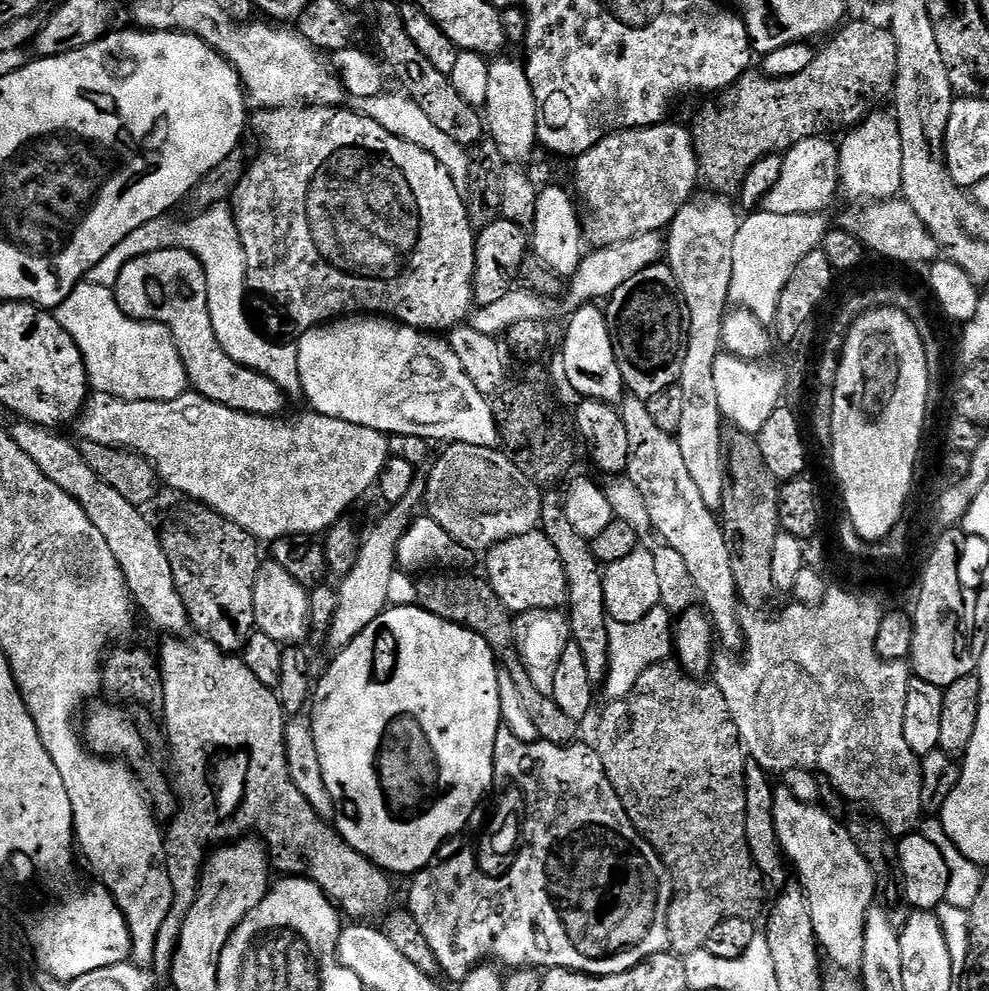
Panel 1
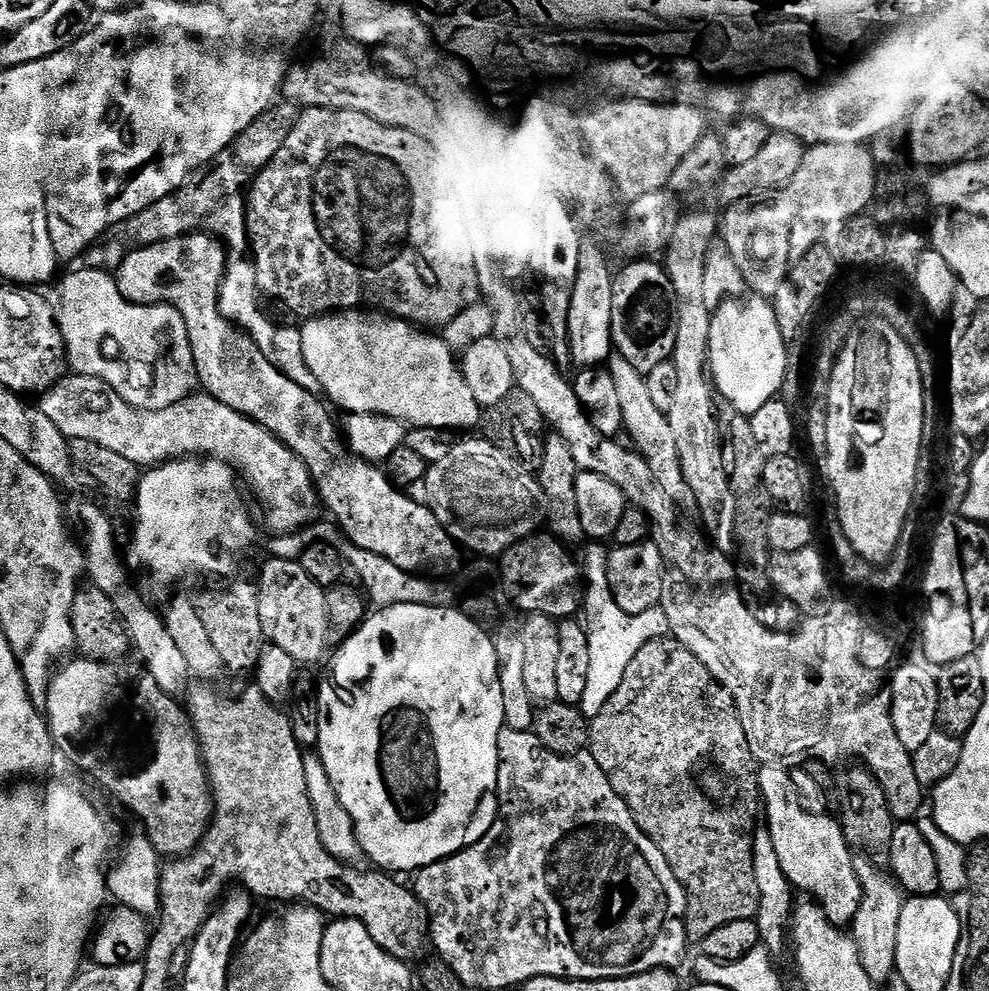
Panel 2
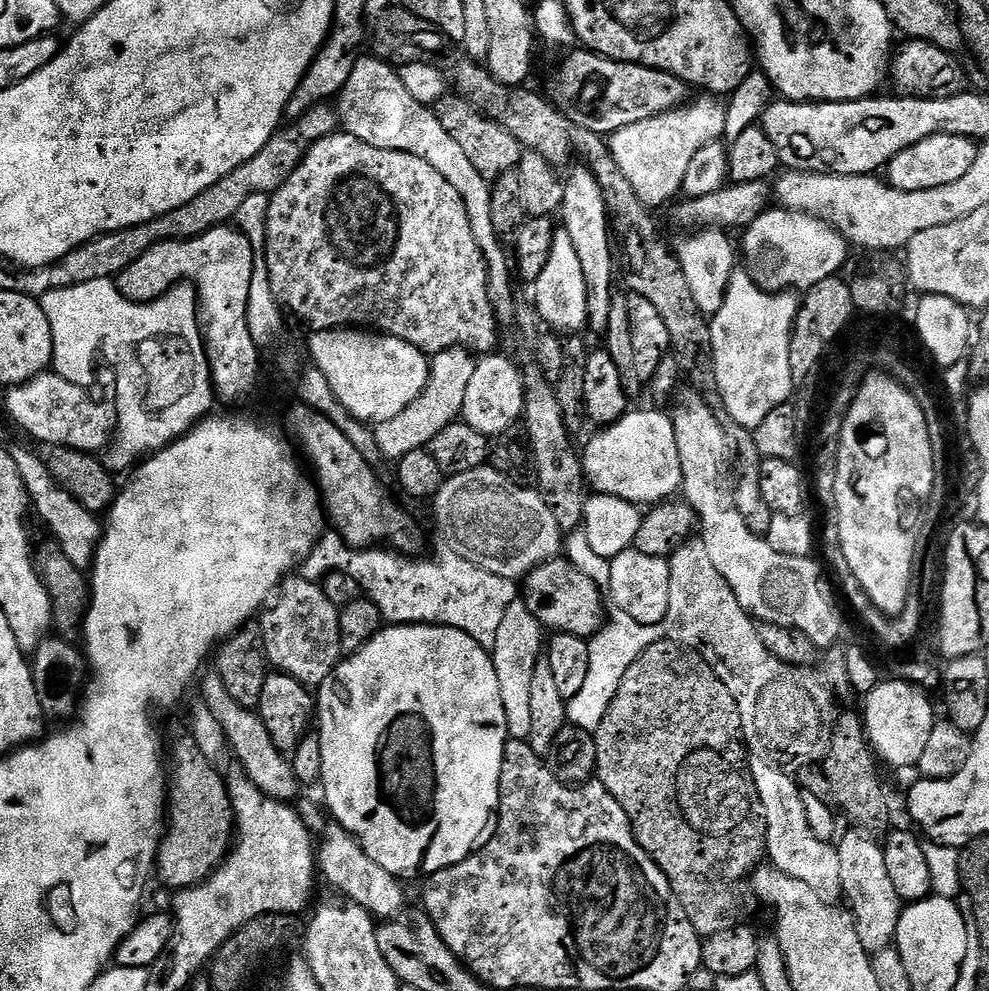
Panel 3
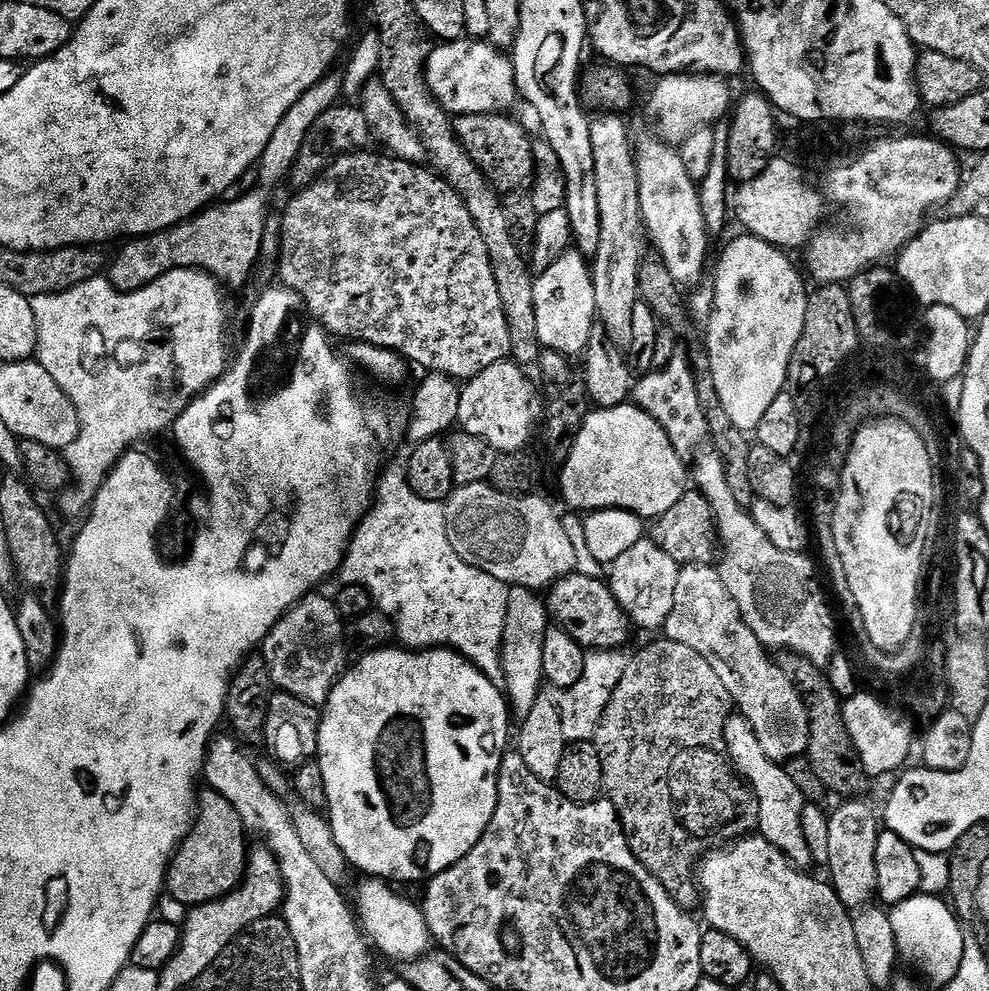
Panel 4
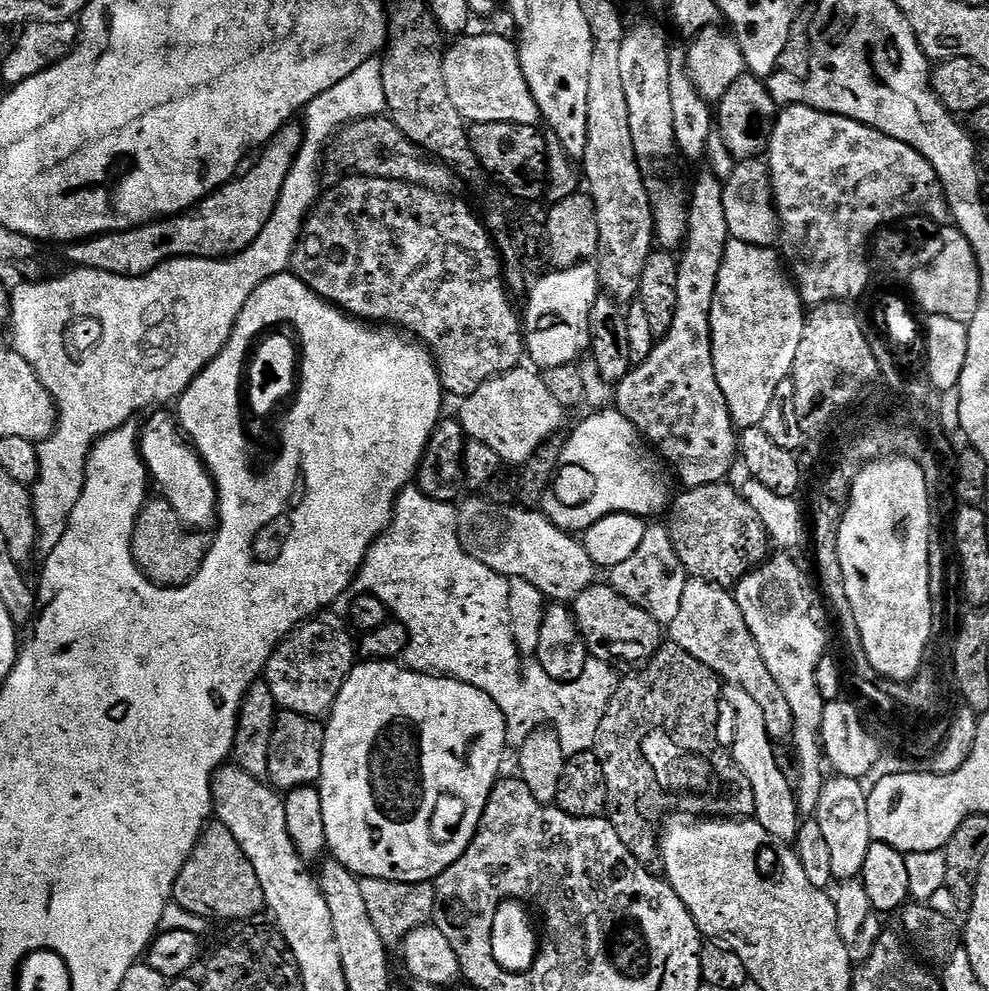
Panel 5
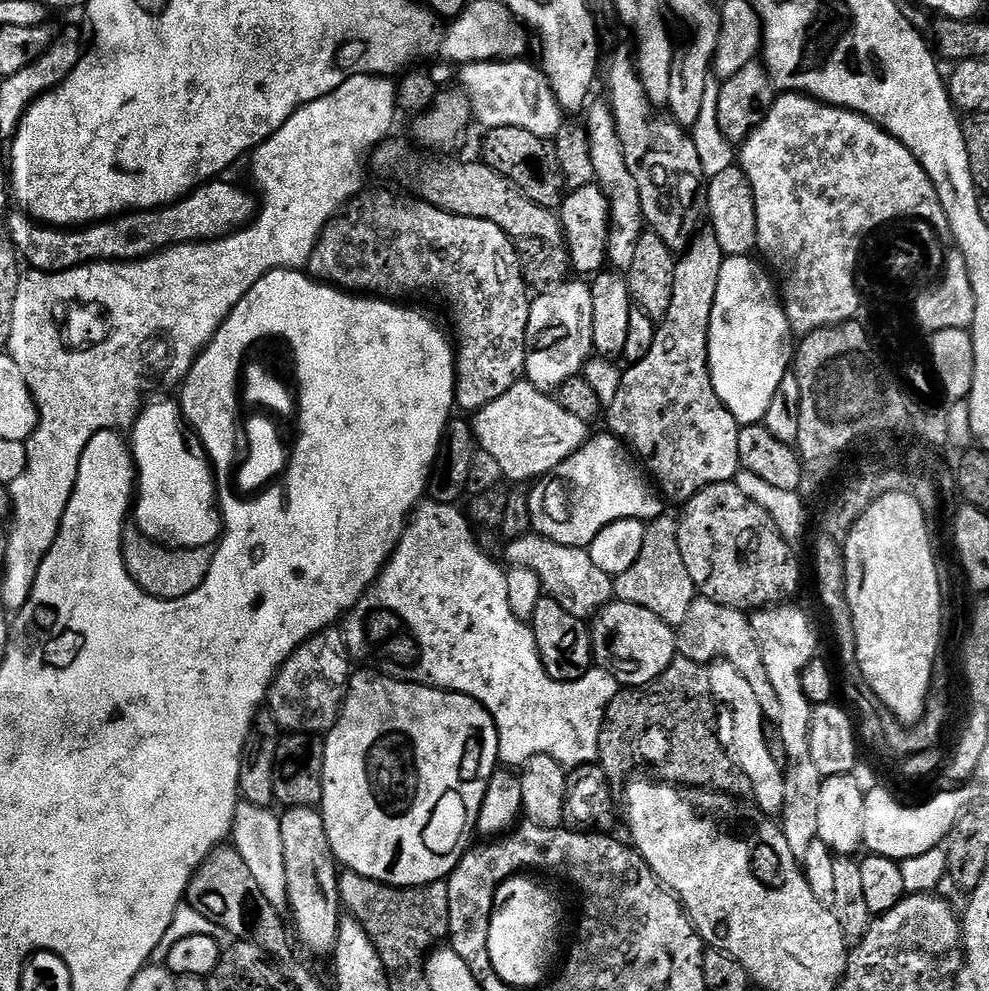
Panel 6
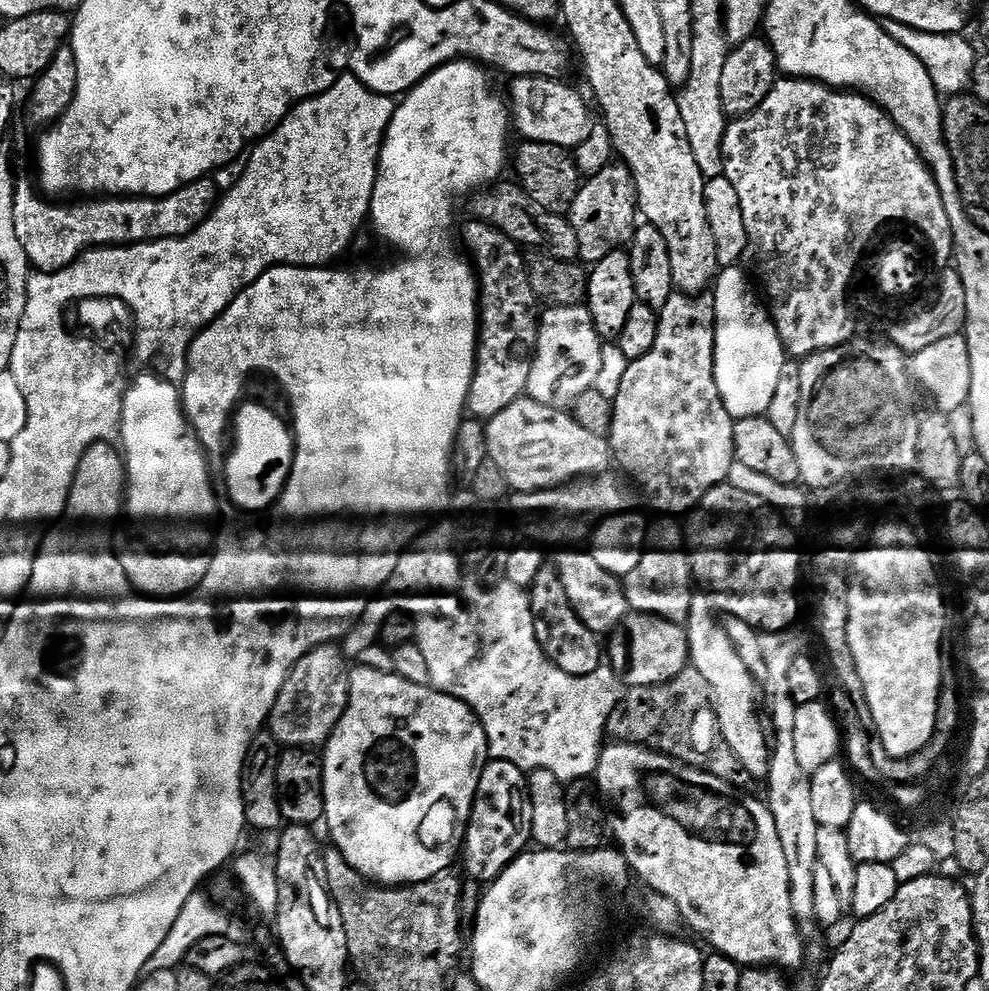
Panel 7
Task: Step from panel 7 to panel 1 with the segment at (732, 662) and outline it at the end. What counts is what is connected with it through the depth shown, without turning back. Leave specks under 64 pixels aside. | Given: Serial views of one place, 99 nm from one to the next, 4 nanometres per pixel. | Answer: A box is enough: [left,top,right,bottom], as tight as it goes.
[774,786,878,974]

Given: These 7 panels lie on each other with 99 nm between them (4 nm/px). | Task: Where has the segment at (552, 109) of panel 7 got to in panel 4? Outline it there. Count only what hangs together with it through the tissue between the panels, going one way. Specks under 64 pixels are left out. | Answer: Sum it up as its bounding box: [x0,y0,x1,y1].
[424,38,518,117]

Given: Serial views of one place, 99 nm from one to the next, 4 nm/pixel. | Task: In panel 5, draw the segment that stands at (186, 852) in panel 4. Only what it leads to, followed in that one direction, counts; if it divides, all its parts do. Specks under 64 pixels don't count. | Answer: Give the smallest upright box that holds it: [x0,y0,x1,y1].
[172,822,265,922]

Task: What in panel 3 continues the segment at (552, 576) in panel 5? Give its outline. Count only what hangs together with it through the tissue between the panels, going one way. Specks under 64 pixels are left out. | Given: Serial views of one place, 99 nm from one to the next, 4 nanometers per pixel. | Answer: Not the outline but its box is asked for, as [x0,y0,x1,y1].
[430,466,562,582]

